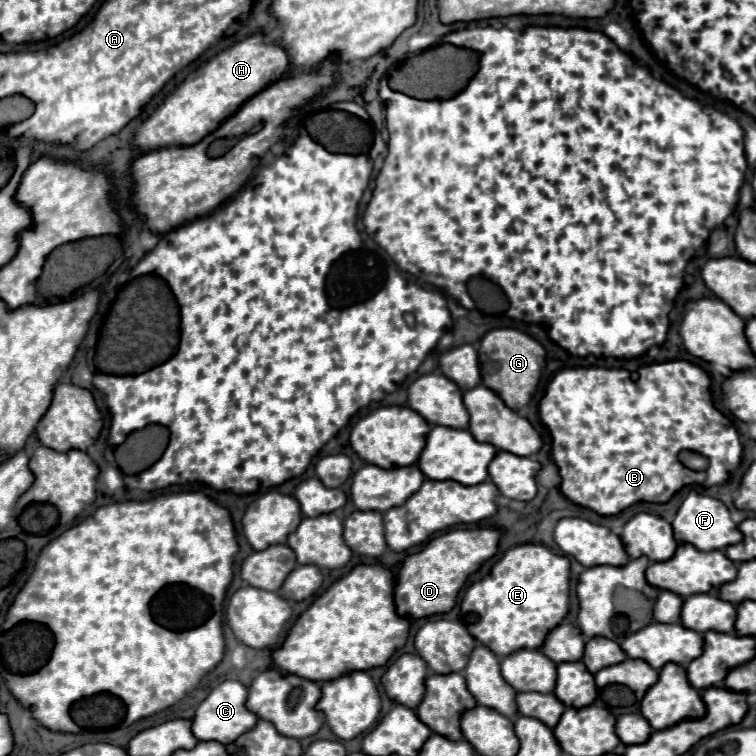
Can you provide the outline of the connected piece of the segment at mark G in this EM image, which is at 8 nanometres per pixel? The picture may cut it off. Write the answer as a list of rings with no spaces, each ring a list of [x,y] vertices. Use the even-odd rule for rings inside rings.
[[[504,327],[488,331],[480,341],[478,353],[482,367],[482,383],[494,393],[498,393],[510,409],[518,411],[520,407],[524,407],[538,387],[542,367],[546,363],[546,349],[528,333]]]

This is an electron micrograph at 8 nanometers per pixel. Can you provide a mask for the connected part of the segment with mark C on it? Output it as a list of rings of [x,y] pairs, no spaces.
[[[224,681],[216,689],[210,691],[210,695],[198,705],[196,715],[192,719],[192,731],[196,739],[200,741],[220,741],[220,743],[232,743],[236,741],[242,733],[250,731],[258,717],[246,709],[246,697],[248,689],[240,681]]]

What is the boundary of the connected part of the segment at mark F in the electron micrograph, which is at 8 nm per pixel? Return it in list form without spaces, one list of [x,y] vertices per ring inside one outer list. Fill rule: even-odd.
[[[694,491],[680,505],[672,527],[674,527],[674,537],[678,543],[690,543],[700,551],[726,549],[728,545],[742,541],[742,533],[740,533],[738,525],[730,519],[730,511],[726,509],[726,505],[714,497],[698,495]]]

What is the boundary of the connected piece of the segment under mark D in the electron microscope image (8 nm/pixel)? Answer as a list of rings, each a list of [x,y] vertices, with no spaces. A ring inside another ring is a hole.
[[[454,529],[434,537],[422,551],[406,557],[404,567],[398,571],[394,589],[398,615],[420,619],[448,613],[456,605],[458,591],[466,583],[466,577],[478,571],[484,561],[494,557],[498,551],[498,541],[498,529]]]

